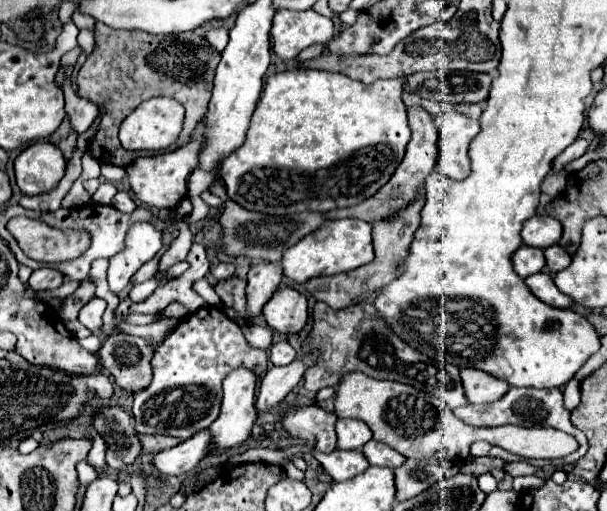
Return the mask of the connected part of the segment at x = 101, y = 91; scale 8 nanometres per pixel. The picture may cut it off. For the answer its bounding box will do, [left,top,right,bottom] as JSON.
[77,21,221,167]

